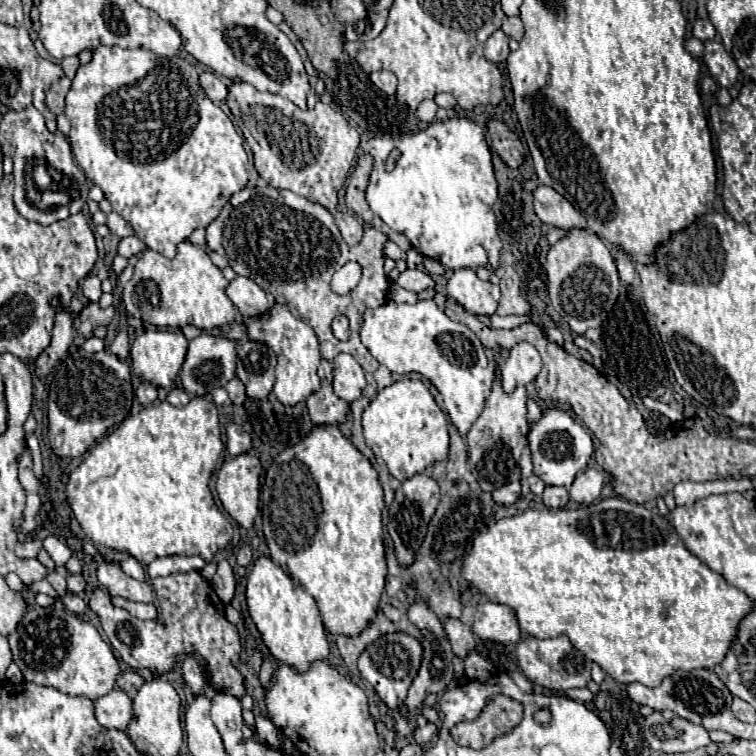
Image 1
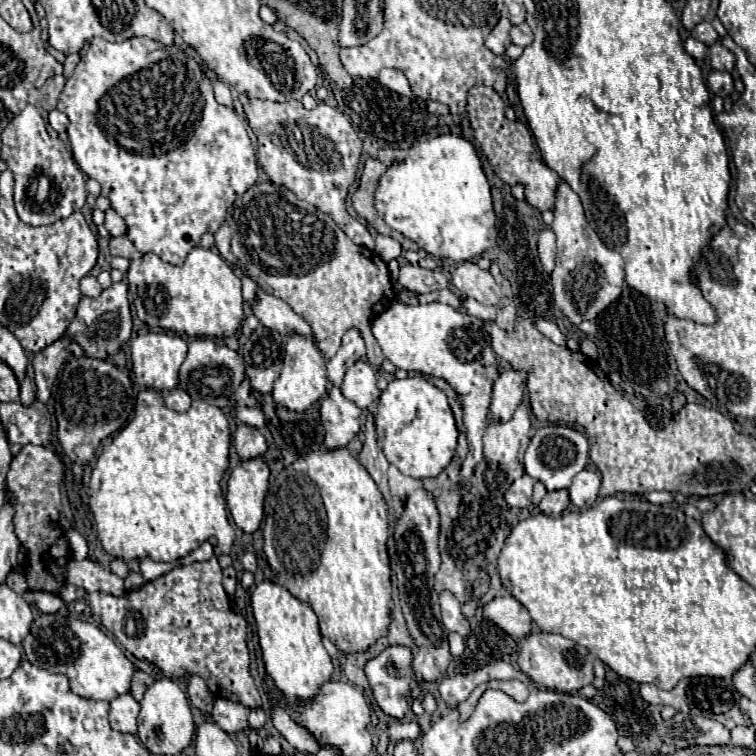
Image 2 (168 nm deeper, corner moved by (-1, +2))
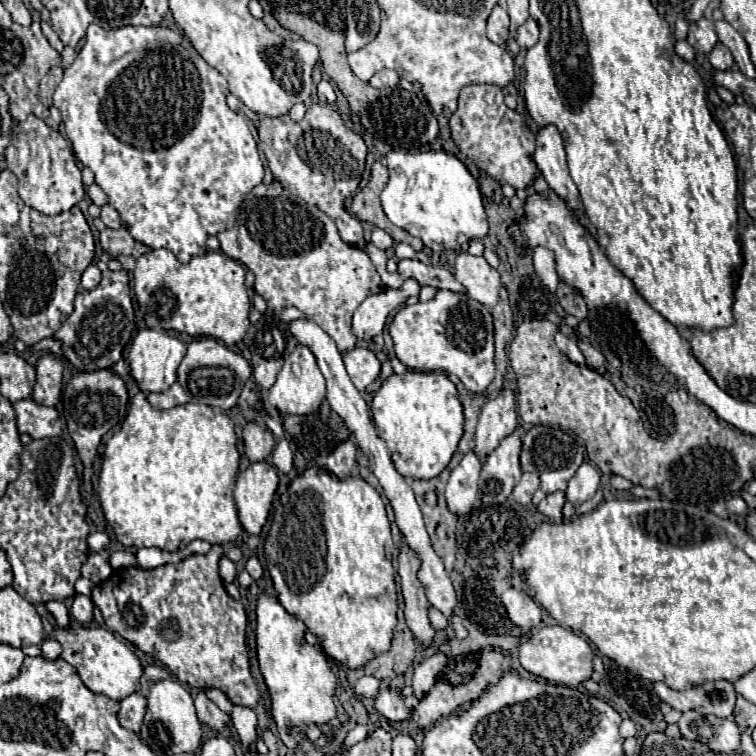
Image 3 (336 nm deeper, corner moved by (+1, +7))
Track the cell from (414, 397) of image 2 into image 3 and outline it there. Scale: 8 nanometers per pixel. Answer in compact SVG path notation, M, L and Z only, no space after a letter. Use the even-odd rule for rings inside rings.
M406 371L402 375L390 375L380 389L376 391L372 399L372 419L378 431L378 437L386 441L392 461L398 469L400 475L408 479L434 479L438 477L446 465L450 463L454 451L458 449L458 441L464 433L464 413L462 413L462 403L458 397L456 385L448 379L446 373L418 373L418 371Z

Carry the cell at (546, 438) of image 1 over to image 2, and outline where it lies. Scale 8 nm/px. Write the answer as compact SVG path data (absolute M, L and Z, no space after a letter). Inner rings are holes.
M548 424L546 428L536 430L536 434L532 436L524 456L524 468L526 468L526 474L540 480L546 486L546 490L568 488L572 484L572 478L586 468L588 450L590 450L590 444L582 432L564 424Z

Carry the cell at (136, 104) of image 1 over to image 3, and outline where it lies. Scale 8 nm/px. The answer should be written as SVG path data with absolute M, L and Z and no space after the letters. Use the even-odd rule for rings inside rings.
M94 23L88 27L86 43L80 49L76 61L68 69L64 69L64 79L60 81L60 85L56 87L56 93L54 93L54 105L62 113L66 135L72 143L76 159L82 165L92 169L92 173L96 177L96 183L108 195L108 205L112 205L118 211L118 215L122 217L130 235L136 241L140 241L140 243L144 243L152 249L162 247L162 249L172 251L178 257L180 263L188 263L192 257L204 255L206 253L206 239L210 235L216 235L216 233L228 229L230 215L232 215L232 225L234 225L238 207L242 205L246 195L258 183L262 183L262 179L264 179L264 165L260 161L256 141L250 133L248 121L246 121L246 117L242 117L240 113L234 113L226 105L226 95L228 93L230 91L228 91L226 79L200 57L200 53L190 45L190 41L180 37L176 31L172 31L168 27L162 27L162 25L158 25L158 27L126 25L126 27L120 27L120 29L102 29Z

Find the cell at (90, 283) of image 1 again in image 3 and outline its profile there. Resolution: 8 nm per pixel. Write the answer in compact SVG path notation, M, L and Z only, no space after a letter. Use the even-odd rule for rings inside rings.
M88 265L88 269L82 275L82 283L80 285L84 289L94 289L98 283L100 283L100 269L96 265Z

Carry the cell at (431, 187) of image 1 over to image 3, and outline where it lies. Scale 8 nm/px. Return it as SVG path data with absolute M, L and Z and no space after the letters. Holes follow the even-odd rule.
M400 149L386 155L386 167L390 171L390 181L382 191L384 213L396 227L420 237L432 251L458 251L466 247L470 239L482 239L488 233L478 181L454 155L446 151L412 155Z

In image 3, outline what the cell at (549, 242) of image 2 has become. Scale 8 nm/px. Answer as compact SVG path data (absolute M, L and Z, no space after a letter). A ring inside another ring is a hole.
M536 247L532 259L534 259L534 271L536 271L536 275L540 277L542 285L544 285L550 293L556 293L560 279L558 279L558 273L556 273L554 253L552 253L552 251L546 251L544 247Z

